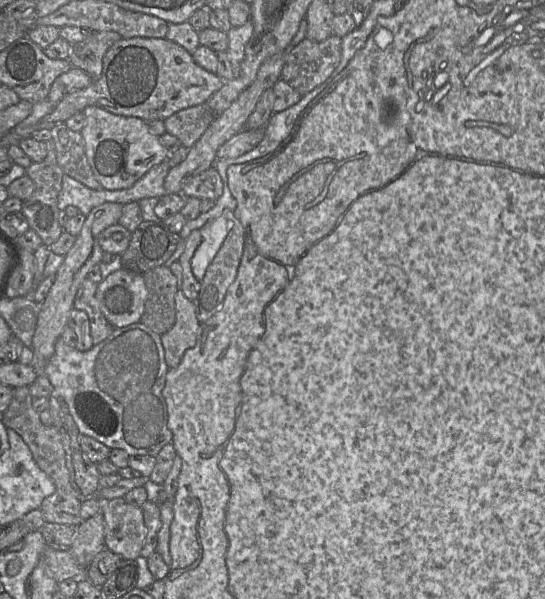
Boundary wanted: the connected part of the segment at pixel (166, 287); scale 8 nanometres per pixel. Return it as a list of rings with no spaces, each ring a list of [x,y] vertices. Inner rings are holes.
[[[165,265],[143,274],[147,299],[140,322],[155,333],[162,335],[176,321],[175,295],[179,290],[176,276]]]

